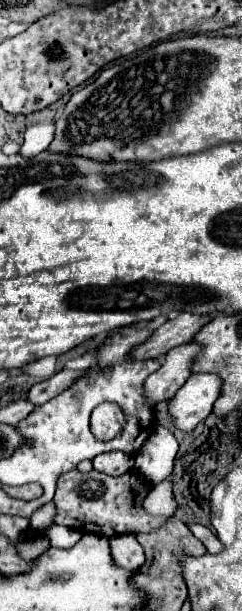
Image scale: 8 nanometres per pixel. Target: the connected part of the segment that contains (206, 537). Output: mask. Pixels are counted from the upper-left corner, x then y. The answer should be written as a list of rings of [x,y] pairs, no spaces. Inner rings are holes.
[[[189,523],[189,529],[191,533],[207,547],[209,553],[219,553],[223,551],[223,543],[219,543],[219,539],[215,537],[215,533],[209,529],[209,527],[203,527],[199,523]]]

